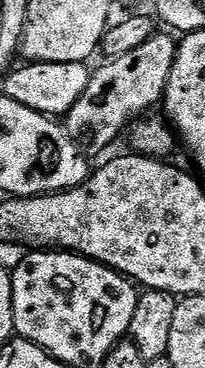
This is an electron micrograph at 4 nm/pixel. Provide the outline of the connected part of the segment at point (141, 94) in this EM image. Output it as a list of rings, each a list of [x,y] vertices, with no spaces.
[[[157,34],[142,42],[138,50],[115,56],[100,69],[95,69],[86,90],[66,115],[66,131],[73,141],[88,148],[108,148],[123,134],[124,127],[126,132],[133,121],[147,113],[144,111],[151,104],[159,105],[164,99],[177,47],[175,39],[172,41],[168,36]]]

